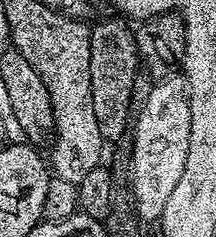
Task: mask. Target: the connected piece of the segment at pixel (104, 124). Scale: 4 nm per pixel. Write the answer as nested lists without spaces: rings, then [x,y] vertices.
[[[121,17],[105,19],[90,28],[91,41],[90,68],[91,95],[95,121],[98,122],[102,140],[113,143],[121,133],[129,129],[133,113],[133,79],[139,72],[140,55],[137,38],[132,26]]]

